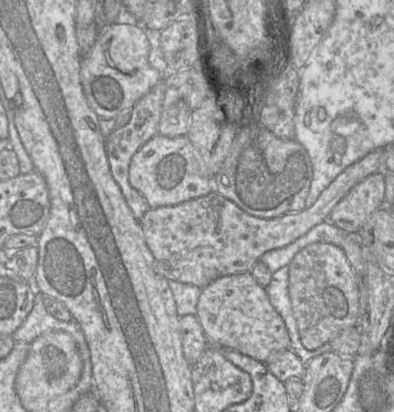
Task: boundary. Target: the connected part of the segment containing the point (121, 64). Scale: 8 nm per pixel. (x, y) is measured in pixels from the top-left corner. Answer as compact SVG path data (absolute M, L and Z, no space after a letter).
M114 23L103 25L91 51L81 59L80 79L90 107L100 118L115 118L121 111L132 108L162 78L162 73L149 62L150 33L141 24Z

